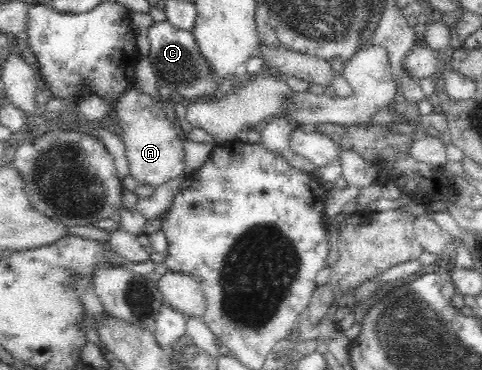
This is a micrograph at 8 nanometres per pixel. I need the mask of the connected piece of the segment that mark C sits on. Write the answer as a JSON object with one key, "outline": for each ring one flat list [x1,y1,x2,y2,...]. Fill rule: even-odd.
{"outline":[[165,20,152,22,147,30,143,31,143,34,148,39,150,49,147,57,151,62,154,75,156,75,158,86,168,86,177,98,184,101,204,99,206,95,210,96,216,91,221,79,213,75,213,71,200,55,191,31,176,29]]}

